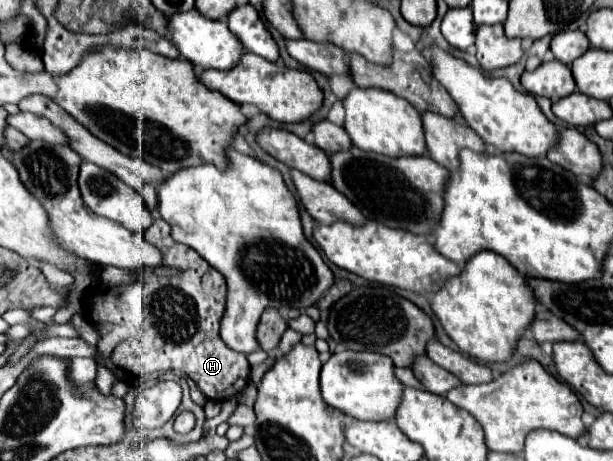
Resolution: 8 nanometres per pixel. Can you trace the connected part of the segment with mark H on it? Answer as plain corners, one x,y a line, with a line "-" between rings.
158,217
152,223
152,227
148,229
146,235
150,235
150,243
156,245
164,253
164,265
166,267
178,267
180,275
176,275
176,277
156,277
156,275
152,275
152,269
136,271
138,281
134,281
130,285
122,285
122,287
110,287
110,289
106,289
106,293
96,293
90,299
88,315
96,323
110,321
110,323
124,325
126,297
138,297
140,295
142,301
144,301
144,307
148,311
148,327
144,323
142,333
138,333
138,335
134,335
134,337
130,337
124,343
114,347
114,353
112,353
114,365
124,369
124,371
130,371
134,375
148,375
148,373
166,371
166,369
182,371
192,381
196,381
196,385
202,389
202,393
212,401
226,401
226,399
242,393
244,387
248,385
250,363
246,361
244,353
228,349
224,345
224,341
220,339
220,319
226,311
226,281
224,281
222,273
212,269
212,265
208,265
194,249
190,249
182,243
176,243
170,235
170,225
164,219

